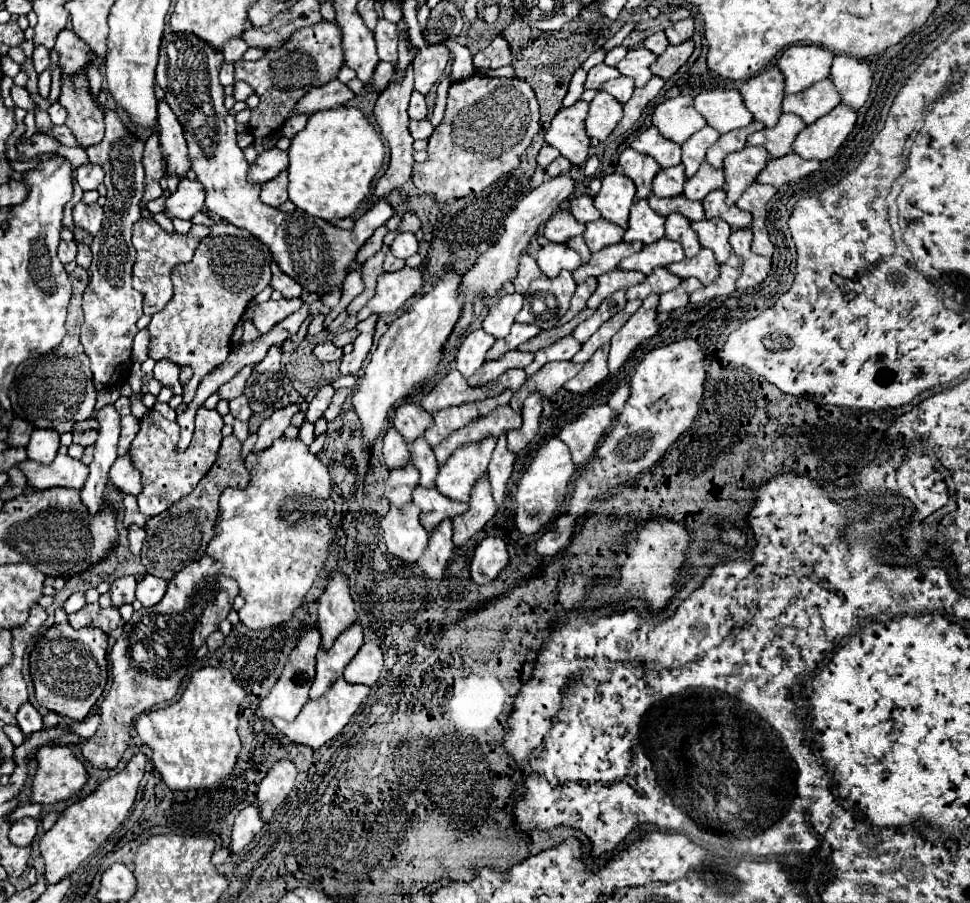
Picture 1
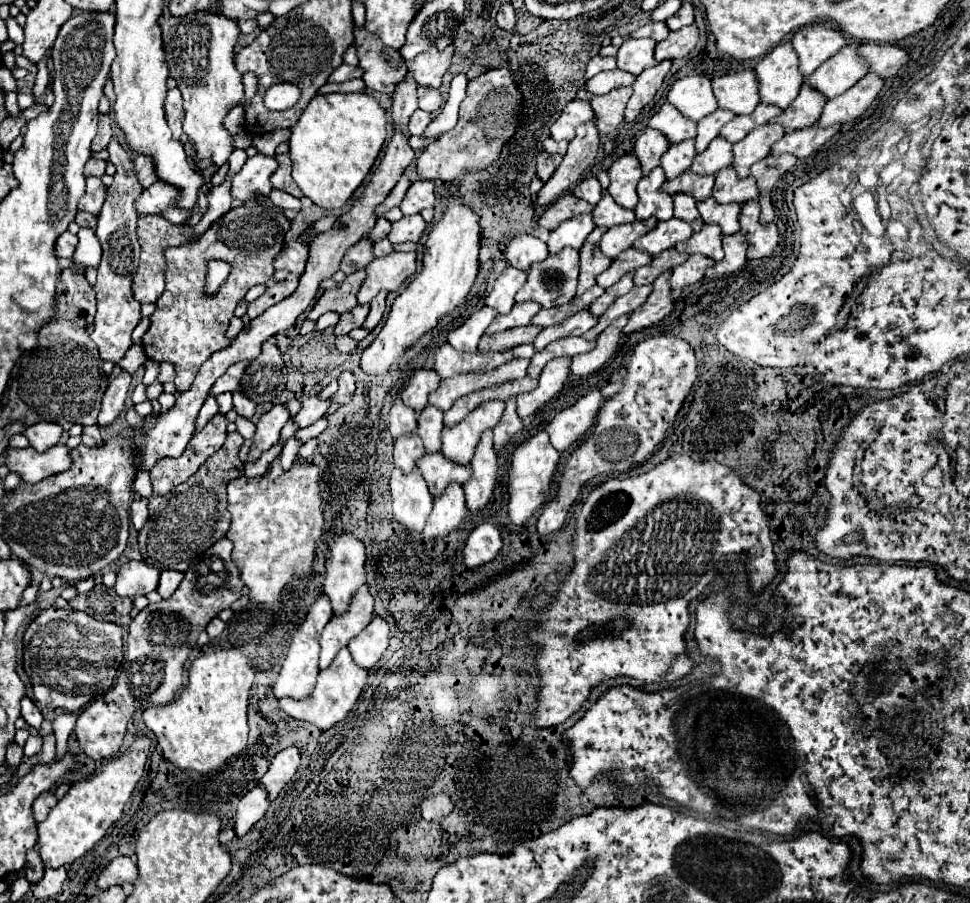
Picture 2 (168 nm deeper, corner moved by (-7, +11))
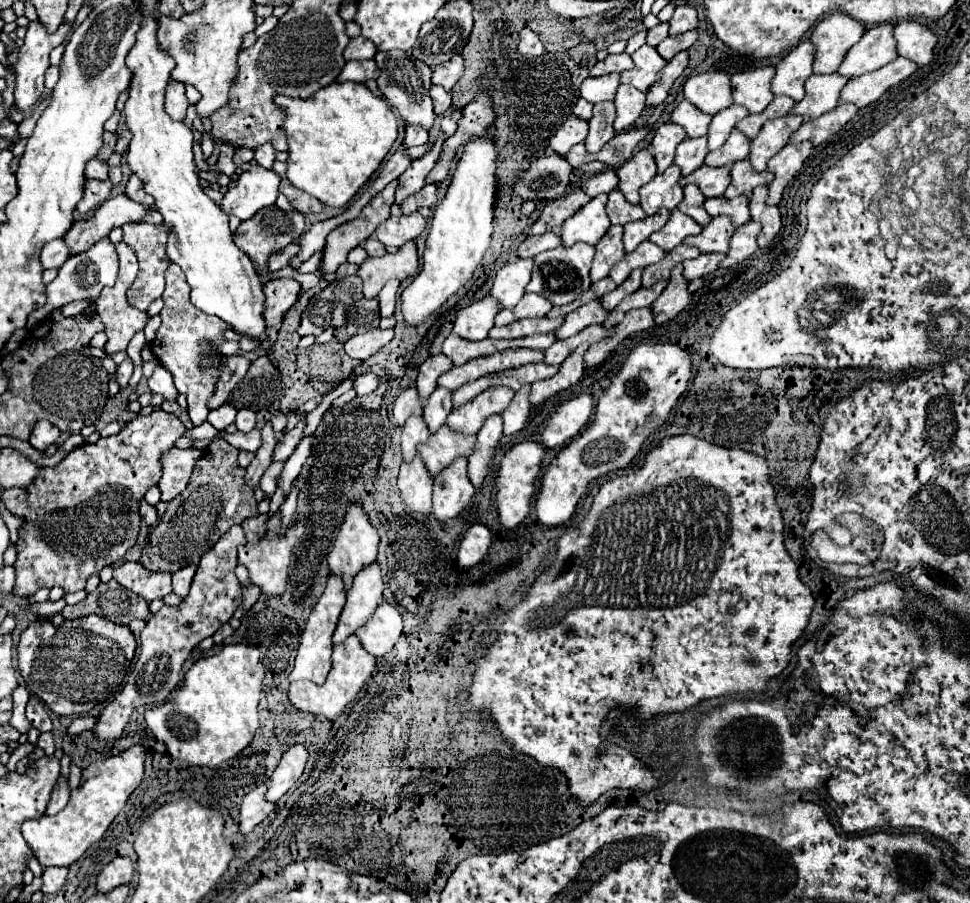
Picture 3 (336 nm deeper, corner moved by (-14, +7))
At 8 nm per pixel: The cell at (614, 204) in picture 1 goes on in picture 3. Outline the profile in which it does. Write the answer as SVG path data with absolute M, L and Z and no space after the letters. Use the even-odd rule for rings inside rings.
M648 149L638 151L632 159L618 167L618 189L630 203L638 203L640 187L646 185L656 175L656 161Z

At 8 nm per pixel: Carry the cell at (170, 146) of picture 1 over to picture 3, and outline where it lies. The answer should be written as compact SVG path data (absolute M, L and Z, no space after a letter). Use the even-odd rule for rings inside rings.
M170 81L166 87L166 113L176 119L182 121L186 117L186 109L188 109L188 99L186 99L186 89L184 83L180 81Z

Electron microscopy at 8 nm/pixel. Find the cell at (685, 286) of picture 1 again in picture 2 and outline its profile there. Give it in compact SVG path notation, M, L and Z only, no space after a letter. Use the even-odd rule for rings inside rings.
M691 255L683 265L677 265L673 269L671 279L669 279L669 287L671 289L683 289L683 287L689 287L689 285L701 281L703 279L703 273L711 265L713 265L713 261L709 257Z

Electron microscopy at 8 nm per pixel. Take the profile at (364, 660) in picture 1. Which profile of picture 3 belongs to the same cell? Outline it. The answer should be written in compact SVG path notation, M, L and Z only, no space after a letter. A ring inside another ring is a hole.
M382 601L372 613L370 621L366 621L364 627L356 629L356 635L370 655L382 657L394 647L394 643L402 635L402 615L394 605Z

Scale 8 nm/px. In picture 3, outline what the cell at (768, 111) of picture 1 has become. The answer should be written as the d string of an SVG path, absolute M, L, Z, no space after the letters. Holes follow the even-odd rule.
M804 41L798 47L794 47L776 65L776 77L772 81L772 93L774 95L788 95L794 101L800 101L804 97L804 81L812 75L814 53L816 51L814 51L812 41Z

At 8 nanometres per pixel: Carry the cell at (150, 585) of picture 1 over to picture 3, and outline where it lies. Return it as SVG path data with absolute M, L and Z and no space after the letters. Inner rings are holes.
M186 565L184 569L178 569L172 575L172 585L174 585L174 593L176 595L180 595L180 597L186 597L188 595L194 573L196 573L196 565Z

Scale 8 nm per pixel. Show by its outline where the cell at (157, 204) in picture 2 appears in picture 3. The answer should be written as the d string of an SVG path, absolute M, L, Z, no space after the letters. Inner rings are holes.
M118 195L103 203L90 217L76 219L72 229L68 229L64 241L72 249L72 255L88 251L96 241L108 237L108 233L115 227L122 227L126 223L134 223L144 217L148 209L130 201L126 195Z

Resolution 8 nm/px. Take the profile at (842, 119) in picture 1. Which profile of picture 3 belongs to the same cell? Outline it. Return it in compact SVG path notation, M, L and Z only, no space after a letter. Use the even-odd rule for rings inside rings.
M896 57L892 63L872 73L864 73L856 79L850 79L842 89L840 103L854 103L858 107L866 107L878 101L892 85L898 85L900 81L910 77L916 69L918 65L914 61L908 61L906 57Z

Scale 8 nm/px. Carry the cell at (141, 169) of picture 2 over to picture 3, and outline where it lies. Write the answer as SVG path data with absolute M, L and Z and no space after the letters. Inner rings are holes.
M132 173L130 175L130 179L128 179L128 185L126 185L126 197L128 199L132 199L132 201L136 201L136 203L140 203L140 205L144 205L146 209L150 209L152 205L154 205L154 201L152 201L152 197L150 195L146 195L144 193L144 187L142 187L142 181Z

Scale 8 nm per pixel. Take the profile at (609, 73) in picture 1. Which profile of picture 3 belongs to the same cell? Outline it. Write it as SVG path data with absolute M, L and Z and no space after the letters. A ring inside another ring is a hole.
M620 53L620 55L608 55L604 61L598 61L592 69L590 75L592 77L600 77L600 75L608 75L608 73L622 73L626 69L632 69L632 59L628 53Z

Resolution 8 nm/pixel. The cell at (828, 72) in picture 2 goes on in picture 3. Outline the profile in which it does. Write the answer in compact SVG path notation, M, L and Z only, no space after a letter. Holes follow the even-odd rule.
M884 23L868 29L844 57L838 73L846 77L858 77L870 71L880 69L882 65L894 61L898 57L896 39L894 39L894 23Z

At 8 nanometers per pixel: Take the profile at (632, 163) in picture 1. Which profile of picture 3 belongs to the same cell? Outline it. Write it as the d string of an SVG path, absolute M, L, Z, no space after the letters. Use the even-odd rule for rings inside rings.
M664 123L658 127L654 139L652 139L652 153L656 157L656 165L658 165L658 173L664 173L672 161L674 161L674 151L676 151L676 145L680 141L686 139L686 133L684 133L684 127L676 125L676 123Z

